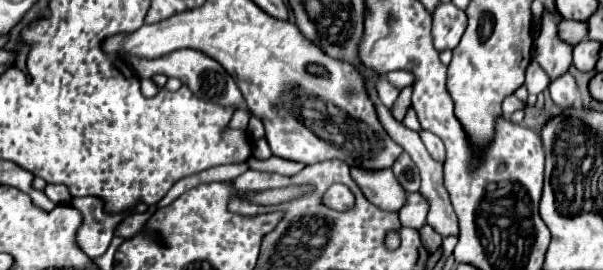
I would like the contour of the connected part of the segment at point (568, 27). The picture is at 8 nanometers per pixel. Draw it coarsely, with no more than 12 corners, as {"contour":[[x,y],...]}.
{"contour":[[561,20],[557,34],[571,46],[587,38],[587,22]]}

